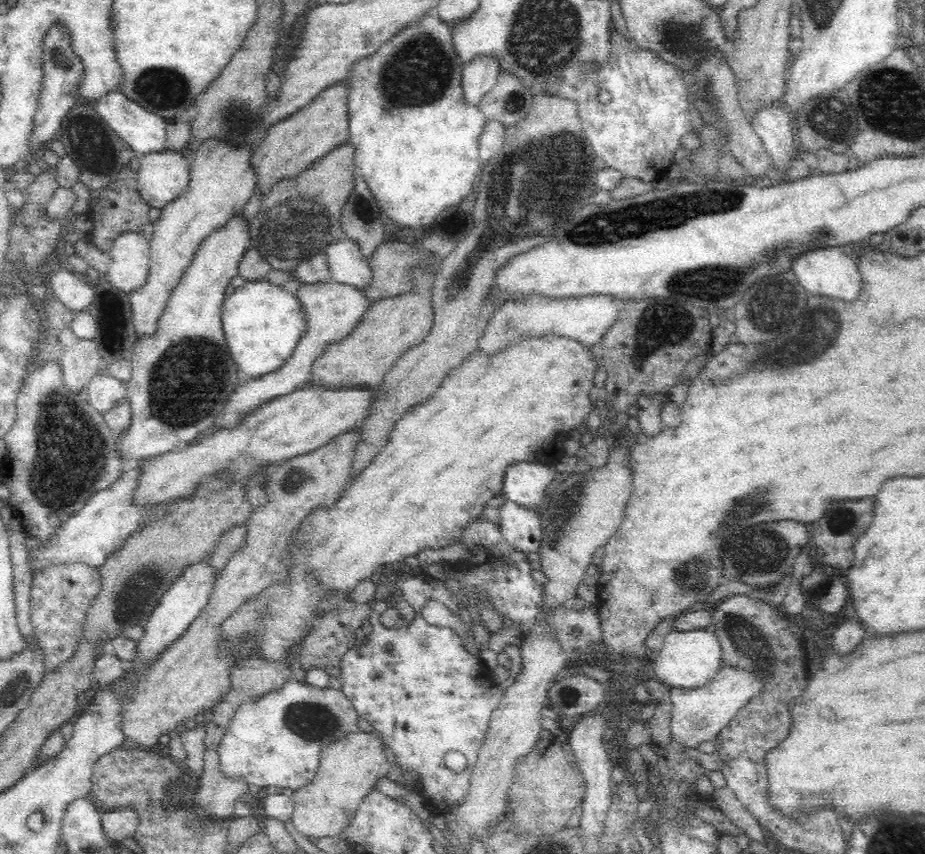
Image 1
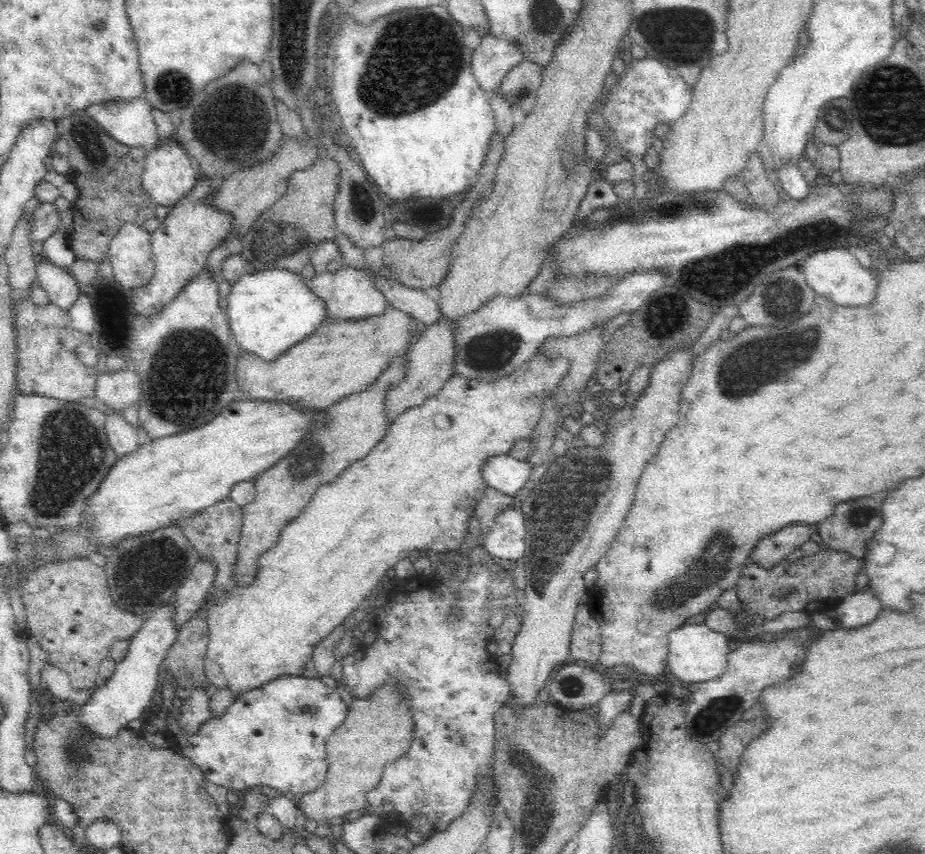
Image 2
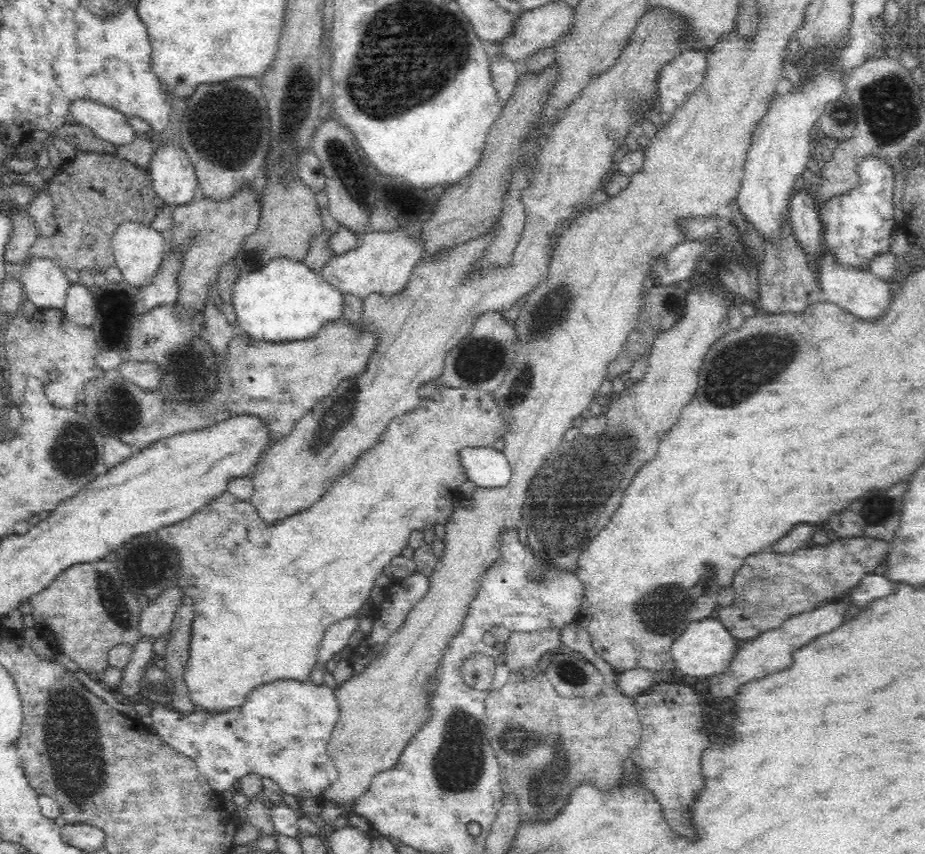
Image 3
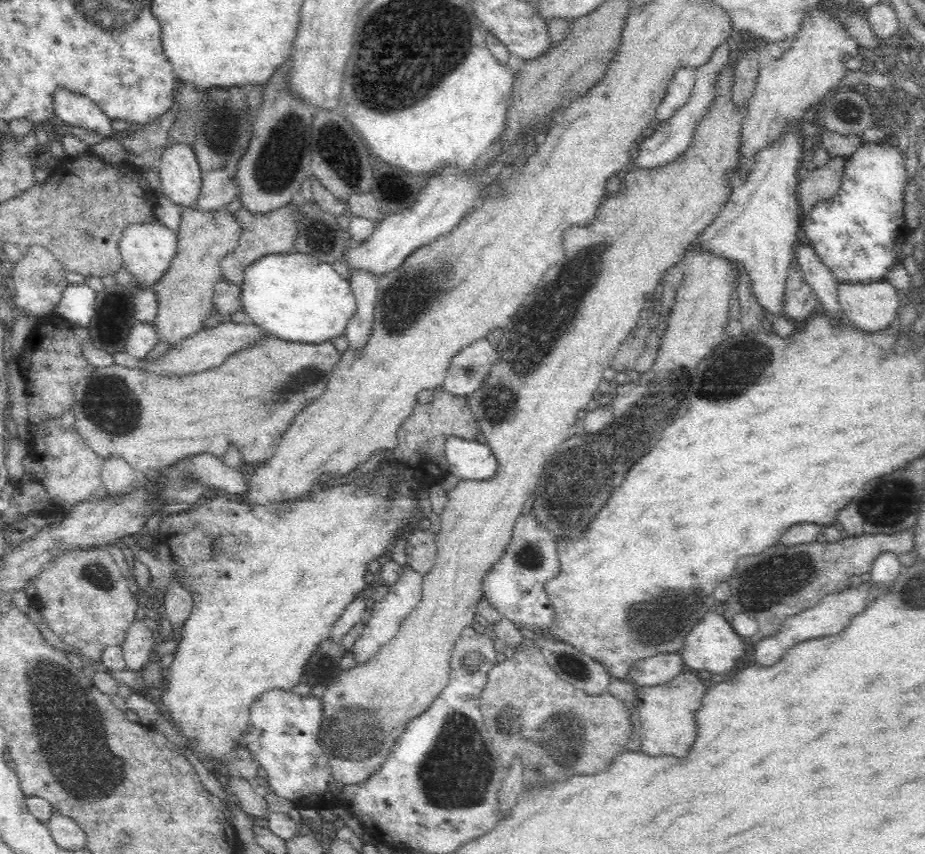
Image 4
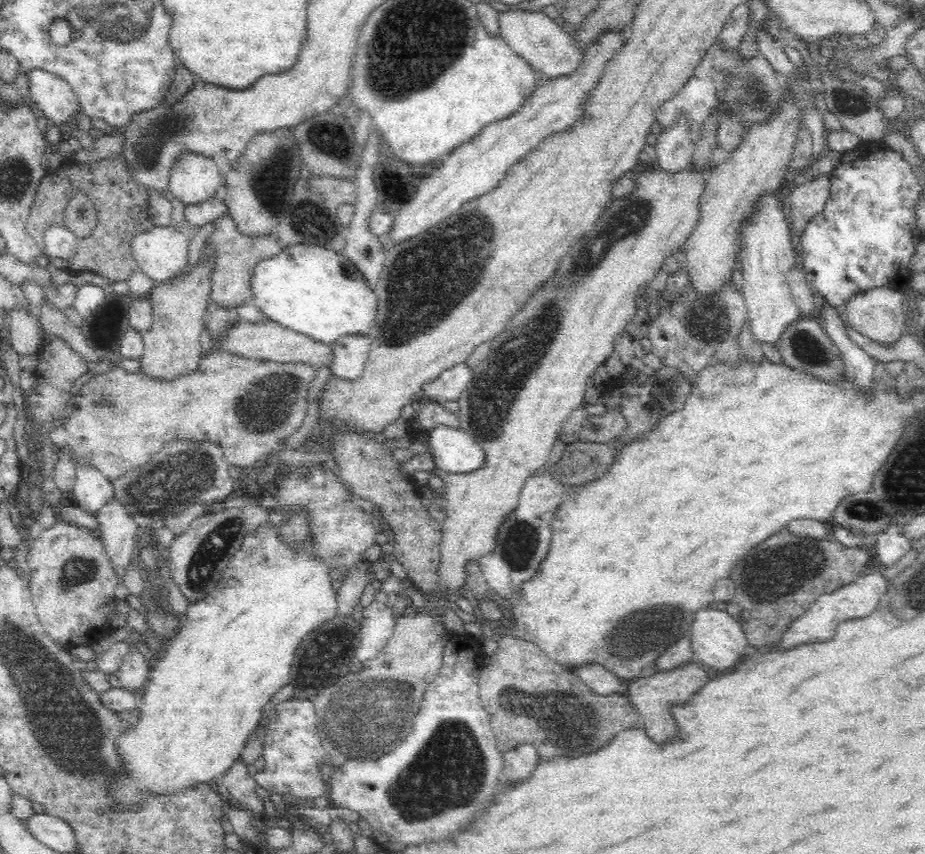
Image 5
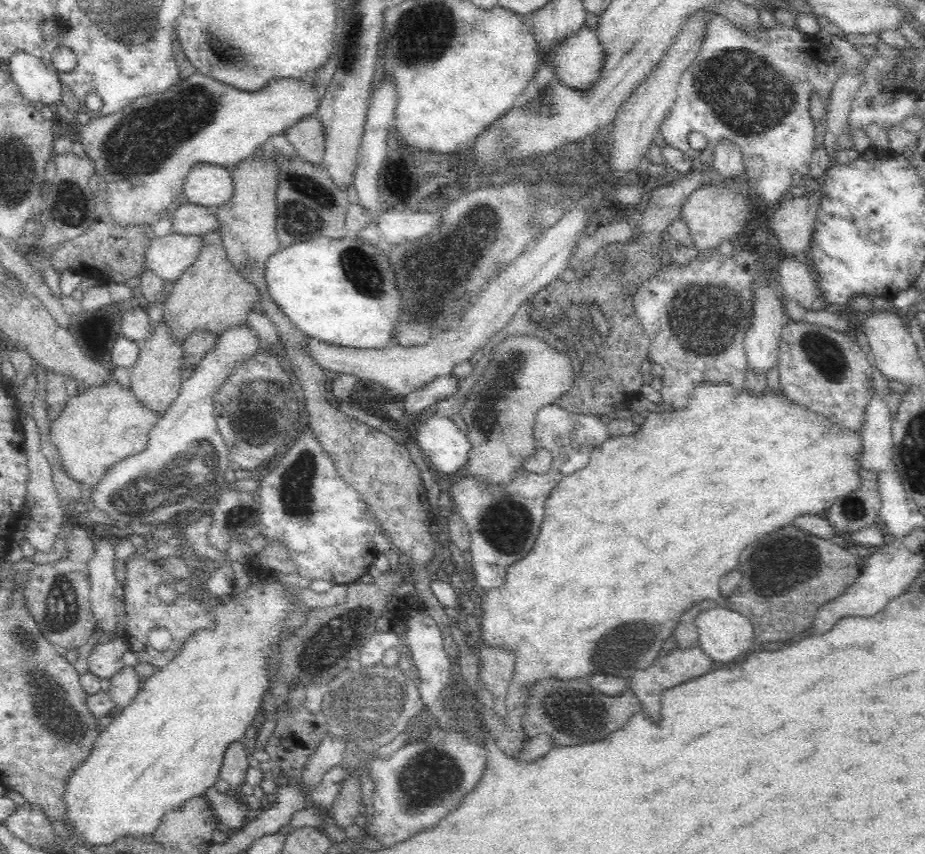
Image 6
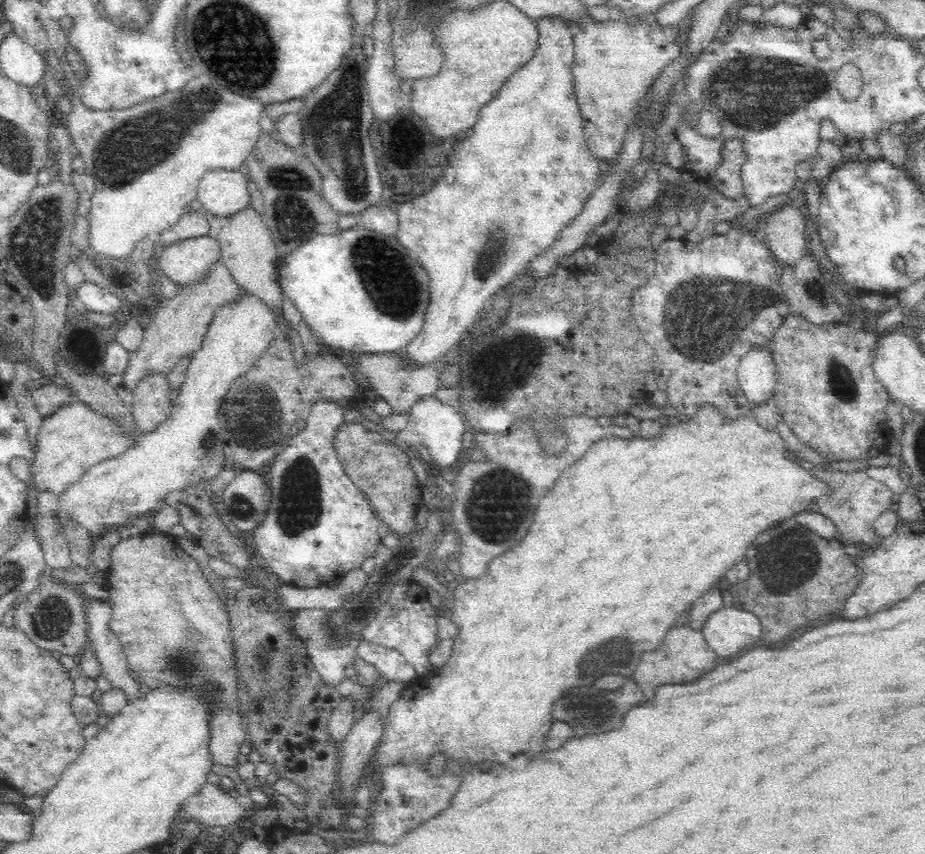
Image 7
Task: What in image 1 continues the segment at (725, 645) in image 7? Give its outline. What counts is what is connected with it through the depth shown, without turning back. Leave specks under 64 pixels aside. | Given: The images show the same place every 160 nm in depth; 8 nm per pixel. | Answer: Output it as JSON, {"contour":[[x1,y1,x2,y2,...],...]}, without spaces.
{"contour":[[712,628,680,630,673,629,664,636,664,644,653,660,657,679,668,686,696,688,708,684,724,663,723,646]]}

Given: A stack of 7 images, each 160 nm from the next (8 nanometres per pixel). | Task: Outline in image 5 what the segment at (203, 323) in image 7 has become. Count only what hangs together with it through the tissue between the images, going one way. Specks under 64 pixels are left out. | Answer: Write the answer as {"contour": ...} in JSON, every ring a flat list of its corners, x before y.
{"contour":[[225,214,219,218,214,226,211,226,212,232,206,241,196,267,200,269,201,278,209,280,209,294,207,295,207,304,216,306,217,309,235,310,239,303,250,303,255,299,255,268,264,259,270,258,276,254,283,246,275,234,270,237,264,237,260,240,252,240,248,237,242,237,236,231,232,230,232,219]]}

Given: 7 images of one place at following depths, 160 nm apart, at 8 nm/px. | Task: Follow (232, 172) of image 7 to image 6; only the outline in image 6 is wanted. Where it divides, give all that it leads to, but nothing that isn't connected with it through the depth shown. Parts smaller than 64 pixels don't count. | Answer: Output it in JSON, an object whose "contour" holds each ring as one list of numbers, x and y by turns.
{"contour":[[196,165,187,176,185,194,190,203,220,209,235,196,231,169,222,165]]}

